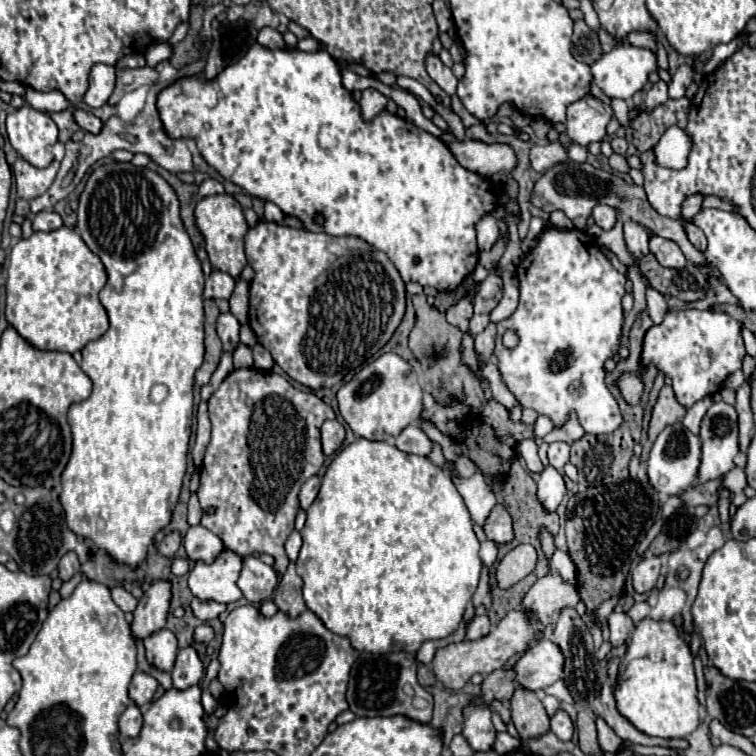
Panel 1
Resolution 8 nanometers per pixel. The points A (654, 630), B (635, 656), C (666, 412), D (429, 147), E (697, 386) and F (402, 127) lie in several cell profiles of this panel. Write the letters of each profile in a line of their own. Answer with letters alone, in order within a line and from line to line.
A B
C
D F
E

